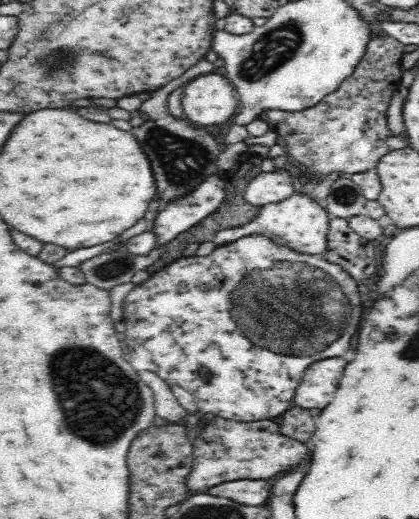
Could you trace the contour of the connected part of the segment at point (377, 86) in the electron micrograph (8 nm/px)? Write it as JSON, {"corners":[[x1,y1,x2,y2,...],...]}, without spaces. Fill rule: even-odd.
{"corners":[[385,35,369,40,355,69,317,105,293,115,289,112,269,113,267,121,277,133,278,141,285,143,285,154,309,169,306,189,311,191,333,173,350,177,373,170,379,157,387,153,387,141,393,137,387,123,387,109,393,91,399,91,401,87,403,46]]}

